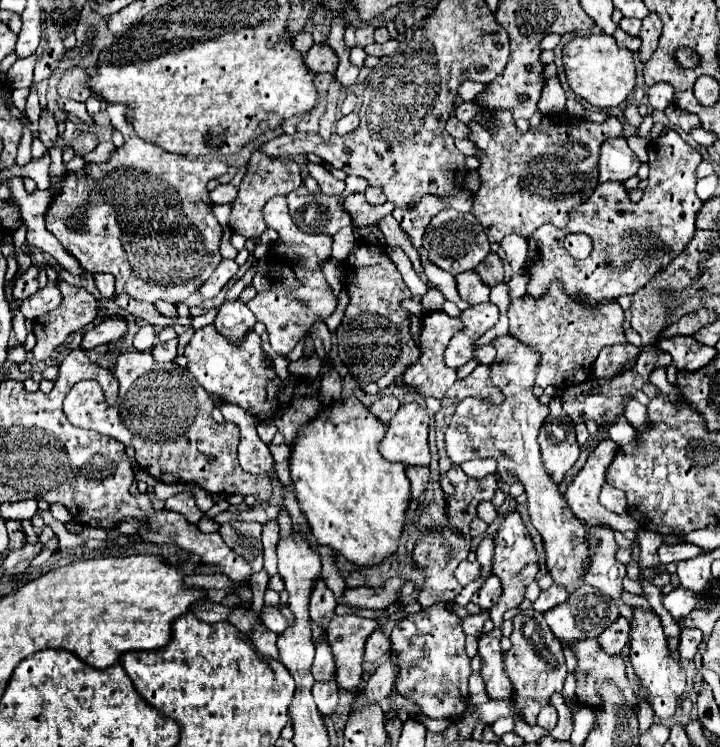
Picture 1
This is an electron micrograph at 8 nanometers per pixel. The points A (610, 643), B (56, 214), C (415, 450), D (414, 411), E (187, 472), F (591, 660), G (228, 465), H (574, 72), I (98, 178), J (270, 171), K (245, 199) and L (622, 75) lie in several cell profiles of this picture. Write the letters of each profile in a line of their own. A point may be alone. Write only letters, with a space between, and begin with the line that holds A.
A
B I
C D
E G
F
H L
J K

